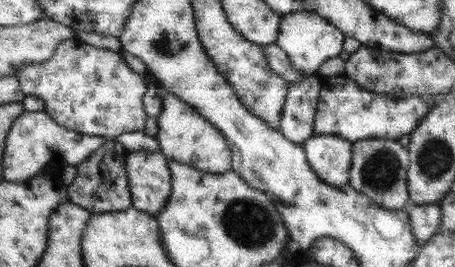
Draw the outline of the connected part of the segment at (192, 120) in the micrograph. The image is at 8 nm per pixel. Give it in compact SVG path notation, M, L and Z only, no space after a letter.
M160 88L162 97L162 112L158 114L159 151L166 157L167 161L178 161L186 163L190 167L210 173L224 173L231 170L232 153L224 135L218 131L210 121L200 117L198 111L194 111L188 103L178 99L177 95Z

